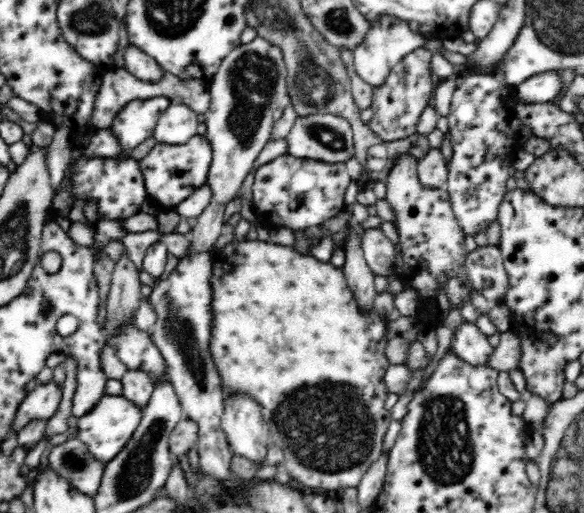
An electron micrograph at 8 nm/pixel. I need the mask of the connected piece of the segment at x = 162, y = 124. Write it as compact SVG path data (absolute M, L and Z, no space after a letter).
M171 102L162 112L154 128L153 137L158 143L182 145L197 134L197 113L186 104Z

